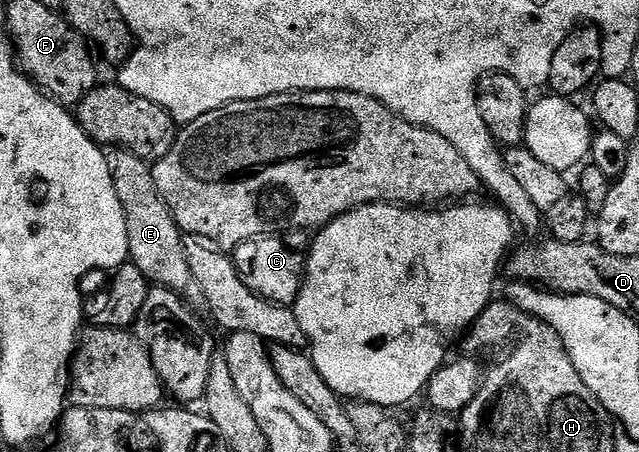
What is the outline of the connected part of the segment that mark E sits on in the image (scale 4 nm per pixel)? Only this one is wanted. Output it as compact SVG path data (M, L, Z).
M107 147L105 153L116 186L116 198L120 198L128 226L129 263L134 264L151 285L172 290L191 309L205 309L206 299L200 294L200 286L196 286L196 278L192 278L192 269L188 266L184 233L156 190L153 167L127 148Z

